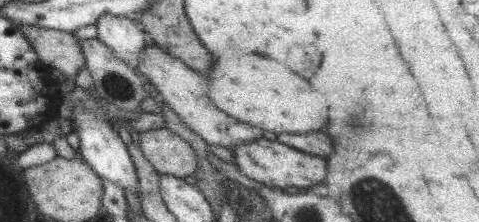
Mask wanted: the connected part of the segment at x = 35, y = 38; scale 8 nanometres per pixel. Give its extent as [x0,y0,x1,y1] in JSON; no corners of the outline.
[18,24,86,85]

